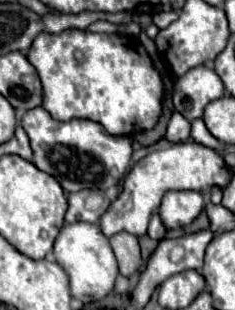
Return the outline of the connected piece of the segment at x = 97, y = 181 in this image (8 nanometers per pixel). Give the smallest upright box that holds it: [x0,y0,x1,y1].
[21,107,131,193]

